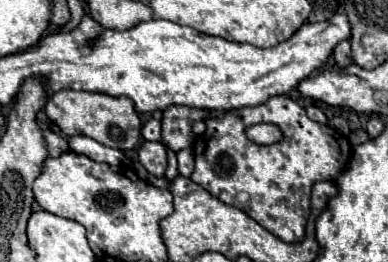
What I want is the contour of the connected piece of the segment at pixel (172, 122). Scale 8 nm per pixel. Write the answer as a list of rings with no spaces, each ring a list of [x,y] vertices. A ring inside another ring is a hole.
[[[170,105],[162,111],[162,141],[174,151],[192,145],[192,125],[214,117],[208,109],[192,109],[184,105]]]

